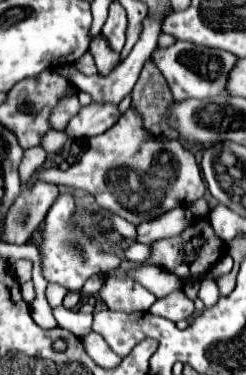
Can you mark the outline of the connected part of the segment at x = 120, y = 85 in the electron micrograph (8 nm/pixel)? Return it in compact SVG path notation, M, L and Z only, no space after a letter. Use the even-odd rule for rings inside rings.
M147 16L145 22L143 22L143 32L141 32L141 38L139 42L135 44L133 52L109 74L109 76L85 76L81 72L77 72L73 66L65 66L65 68L59 68L59 74L66 78L73 86L77 86L79 90L85 90L87 94L91 94L91 104L113 104L117 106L135 86L137 78L139 78L139 72L143 68L143 64L149 60L151 52L157 48L157 36L161 34L161 22L159 20L153 20L153 16Z

